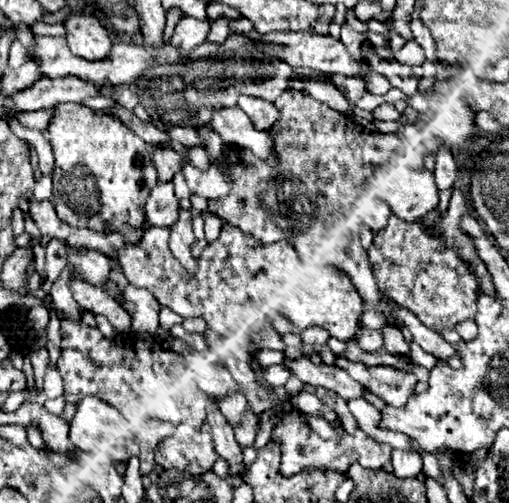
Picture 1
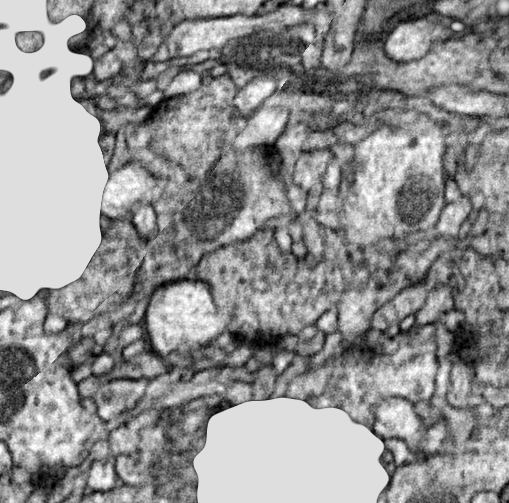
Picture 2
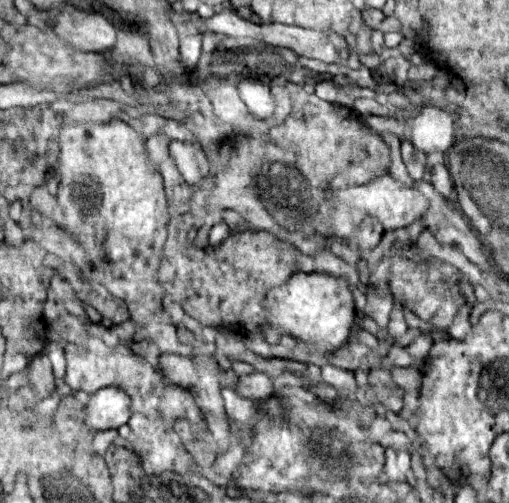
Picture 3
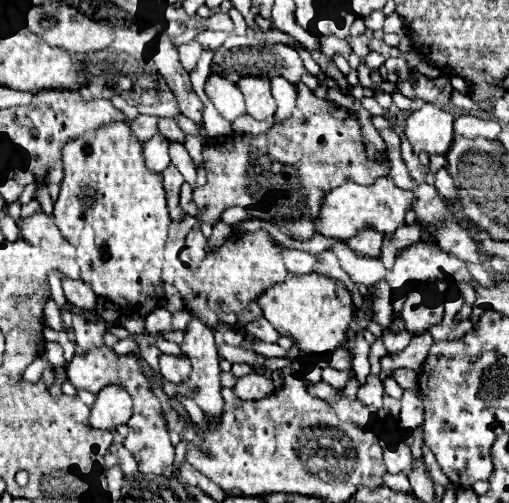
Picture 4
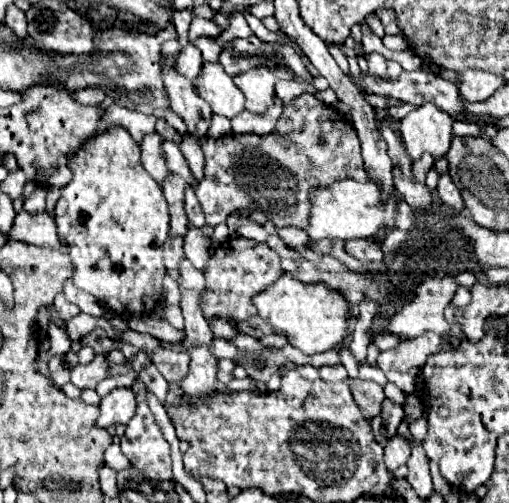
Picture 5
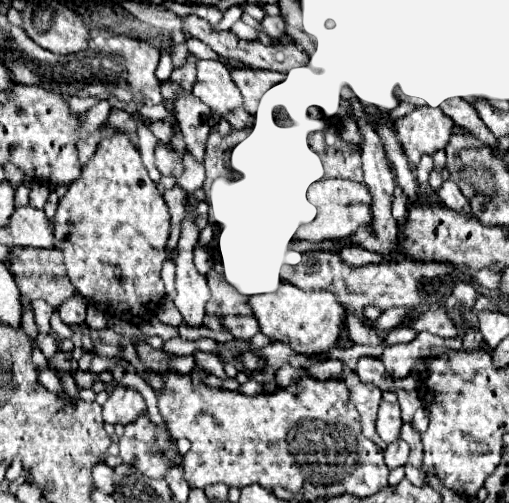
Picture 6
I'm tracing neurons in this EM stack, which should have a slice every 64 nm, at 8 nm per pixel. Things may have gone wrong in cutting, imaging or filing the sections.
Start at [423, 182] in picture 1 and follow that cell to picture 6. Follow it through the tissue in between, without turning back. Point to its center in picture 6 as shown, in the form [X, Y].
[334, 208]

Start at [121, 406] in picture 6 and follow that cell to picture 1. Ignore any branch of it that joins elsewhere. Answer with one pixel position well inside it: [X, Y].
[95, 420]

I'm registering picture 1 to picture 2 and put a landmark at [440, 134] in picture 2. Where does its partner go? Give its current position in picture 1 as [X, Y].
[55, 130]

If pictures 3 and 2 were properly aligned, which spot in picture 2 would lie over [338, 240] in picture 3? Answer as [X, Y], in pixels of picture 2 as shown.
[162, 249]

